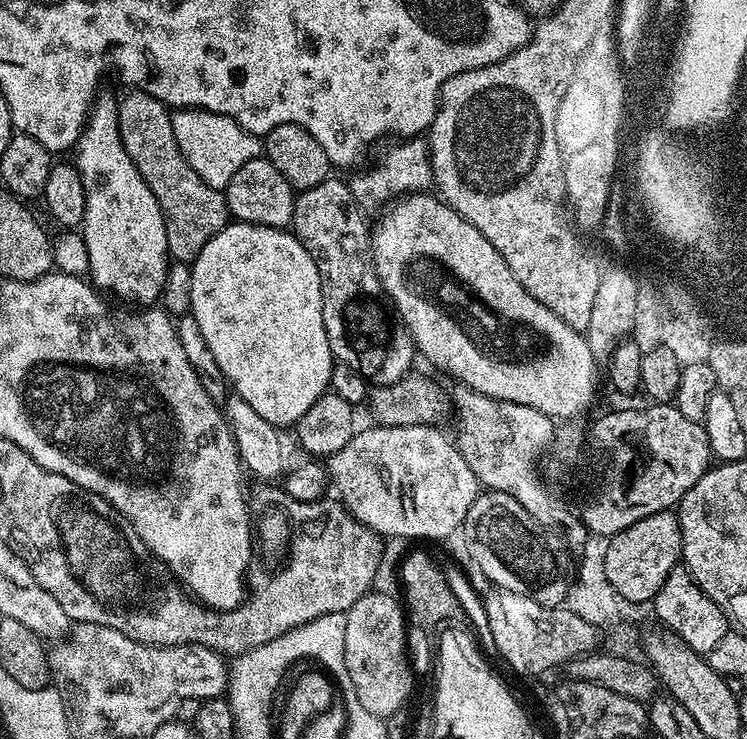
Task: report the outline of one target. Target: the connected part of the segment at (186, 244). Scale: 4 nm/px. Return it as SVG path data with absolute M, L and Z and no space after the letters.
M132 90L127 94L117 105L120 141L163 211L169 257L177 263L191 264L206 242L229 223L225 196L221 189L206 183L186 162L174 137L168 106L145 92Z

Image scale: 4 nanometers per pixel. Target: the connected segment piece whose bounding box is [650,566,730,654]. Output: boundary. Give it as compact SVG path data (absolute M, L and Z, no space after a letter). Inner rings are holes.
M678 566L666 574L666 582L656 591L656 599L650 608L656 611L663 627L672 632L690 650L707 654L714 650L714 645L730 630L728 615L715 604L694 582L694 578L683 566Z

